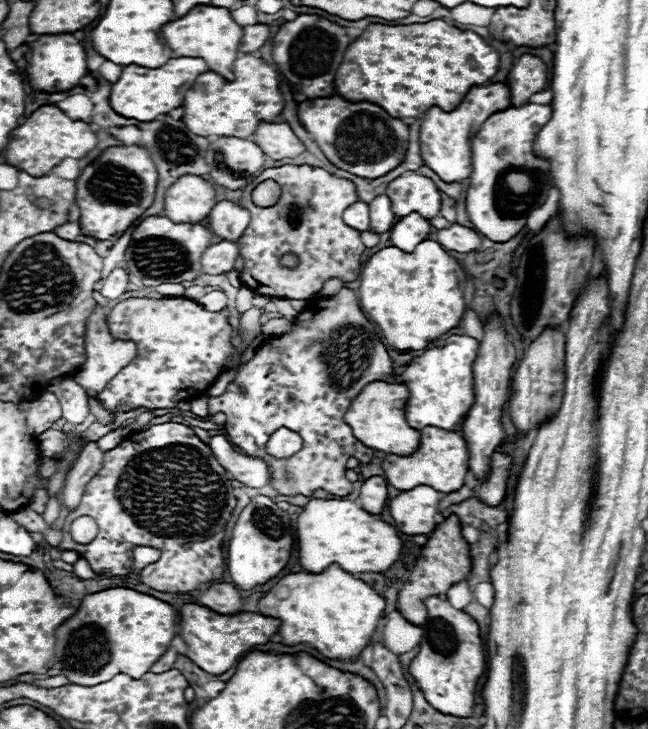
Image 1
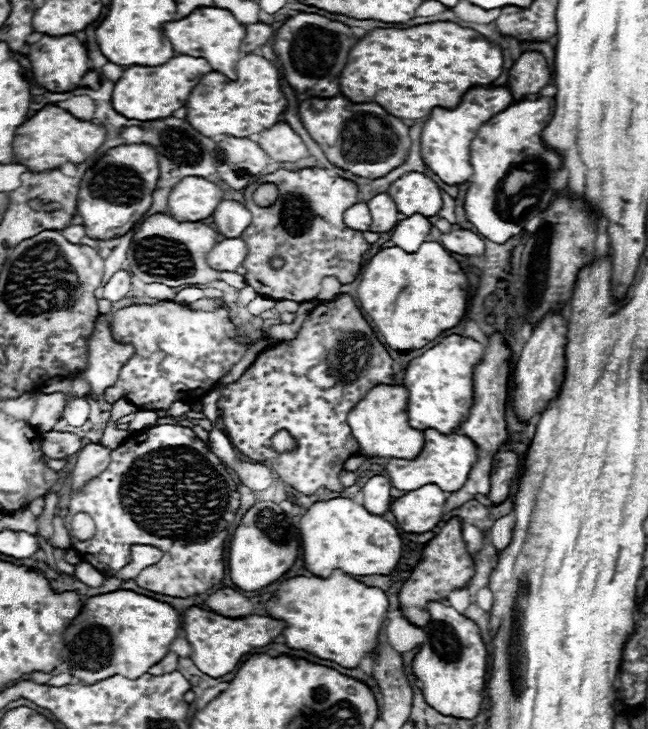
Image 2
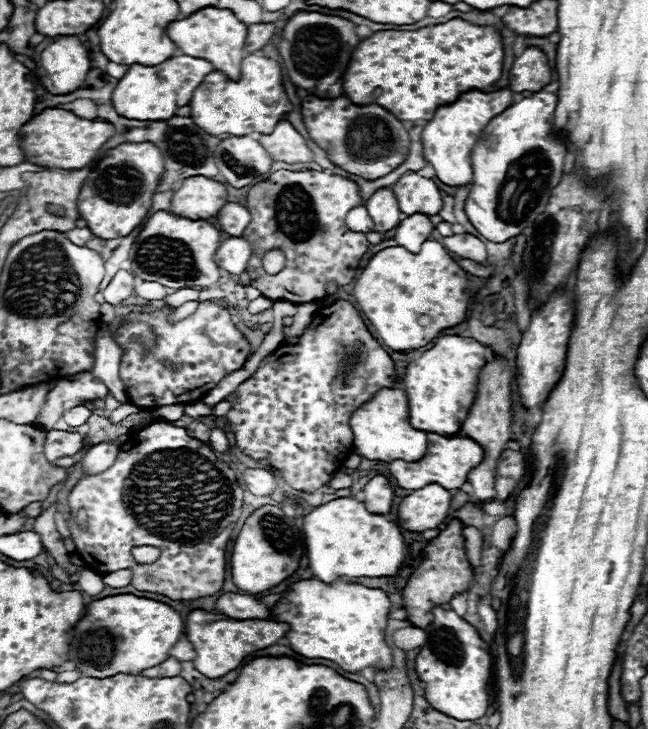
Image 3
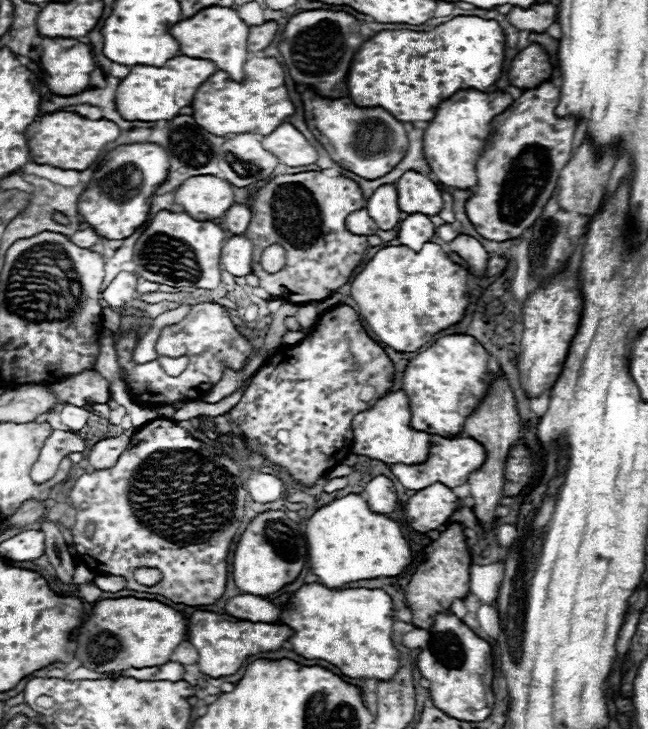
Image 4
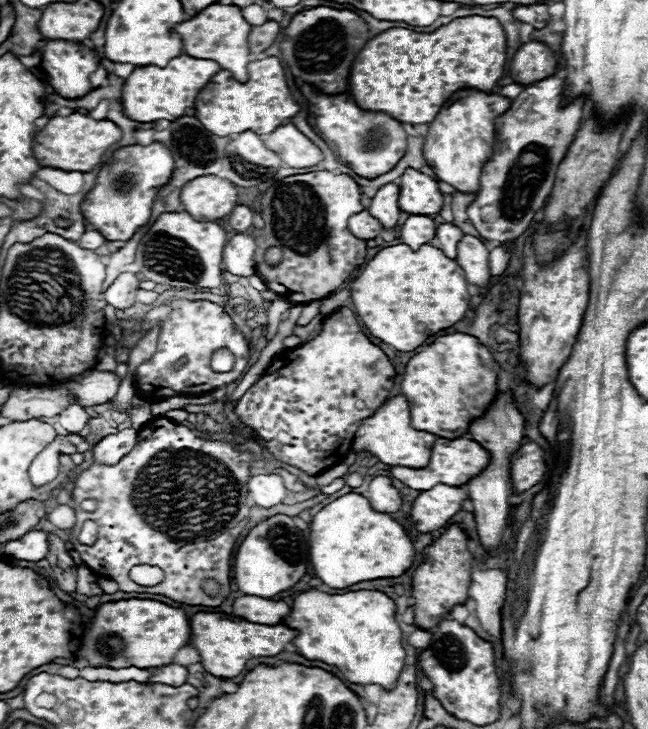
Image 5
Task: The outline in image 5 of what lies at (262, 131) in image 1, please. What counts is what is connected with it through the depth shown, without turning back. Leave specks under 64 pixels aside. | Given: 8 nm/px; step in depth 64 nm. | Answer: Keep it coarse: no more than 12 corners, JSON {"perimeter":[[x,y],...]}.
{"perimeter":[[294,124],[264,142],[290,168],[324,160],[322,150]]}

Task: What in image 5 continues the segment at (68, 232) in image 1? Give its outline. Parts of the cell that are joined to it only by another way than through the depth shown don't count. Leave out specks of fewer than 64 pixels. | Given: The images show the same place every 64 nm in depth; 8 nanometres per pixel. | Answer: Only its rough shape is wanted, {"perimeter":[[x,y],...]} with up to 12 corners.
{"perimeter":[[86,230],[76,244],[86,250],[100,248],[106,238],[96,230]]}

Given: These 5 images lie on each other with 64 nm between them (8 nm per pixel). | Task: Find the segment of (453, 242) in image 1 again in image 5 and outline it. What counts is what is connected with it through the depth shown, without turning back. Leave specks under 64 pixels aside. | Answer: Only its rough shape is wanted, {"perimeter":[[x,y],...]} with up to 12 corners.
{"perimeter":[[462,236],[458,266],[474,286],[488,286],[488,248]]}

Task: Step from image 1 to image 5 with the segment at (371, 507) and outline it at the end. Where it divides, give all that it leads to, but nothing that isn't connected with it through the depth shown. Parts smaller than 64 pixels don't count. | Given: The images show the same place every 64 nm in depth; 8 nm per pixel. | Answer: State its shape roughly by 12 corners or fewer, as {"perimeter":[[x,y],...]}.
{"perimeter":[[386,476],[368,486],[378,512],[398,512],[402,498]]}

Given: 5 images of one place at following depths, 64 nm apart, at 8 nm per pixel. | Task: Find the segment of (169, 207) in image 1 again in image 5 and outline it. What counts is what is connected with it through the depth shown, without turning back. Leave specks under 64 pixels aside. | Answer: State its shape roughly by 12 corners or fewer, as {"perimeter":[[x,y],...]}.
{"perimeter":[[218,176],[182,186],[196,220],[220,220],[238,204],[238,188]]}

